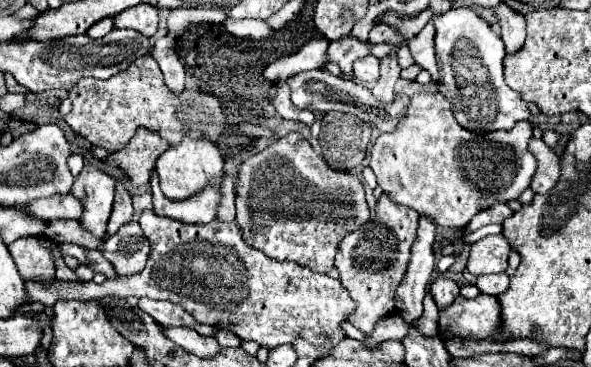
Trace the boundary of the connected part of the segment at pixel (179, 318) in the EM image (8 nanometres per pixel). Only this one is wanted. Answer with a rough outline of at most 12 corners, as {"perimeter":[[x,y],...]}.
{"perimeter":[[141,298],[139,308],[163,326],[189,326],[213,336],[215,326],[195,322],[173,302]]}

